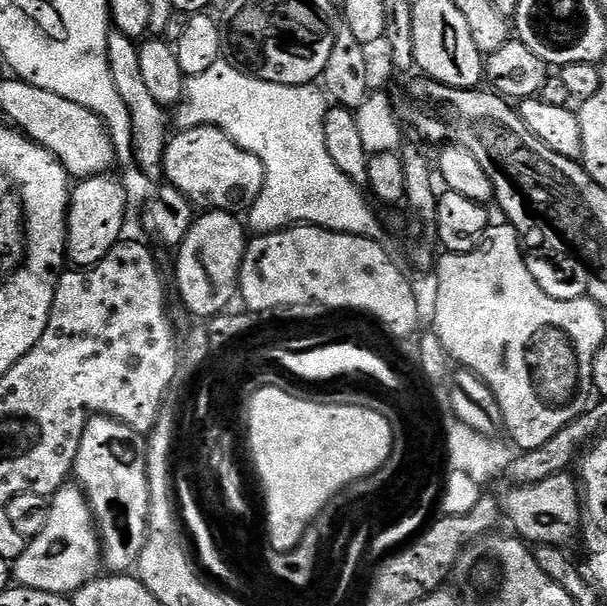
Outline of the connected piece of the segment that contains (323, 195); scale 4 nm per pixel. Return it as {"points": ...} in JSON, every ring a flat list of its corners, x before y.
{"points":[[221,59,214,67,202,71,202,75,187,78,184,82,184,96,175,106,177,126,192,129,196,125,216,125,238,147,253,153,264,168,263,200,272,201,264,209,264,217,247,218,246,225,253,234,277,233,294,225,317,225,320,229,333,229,335,233,355,233,373,239,379,238,380,221,374,210,368,206,365,190,352,180,330,159,326,151,326,115,330,108,329,98,323,88,311,85,279,85,252,77,236,68,231,61]]}

